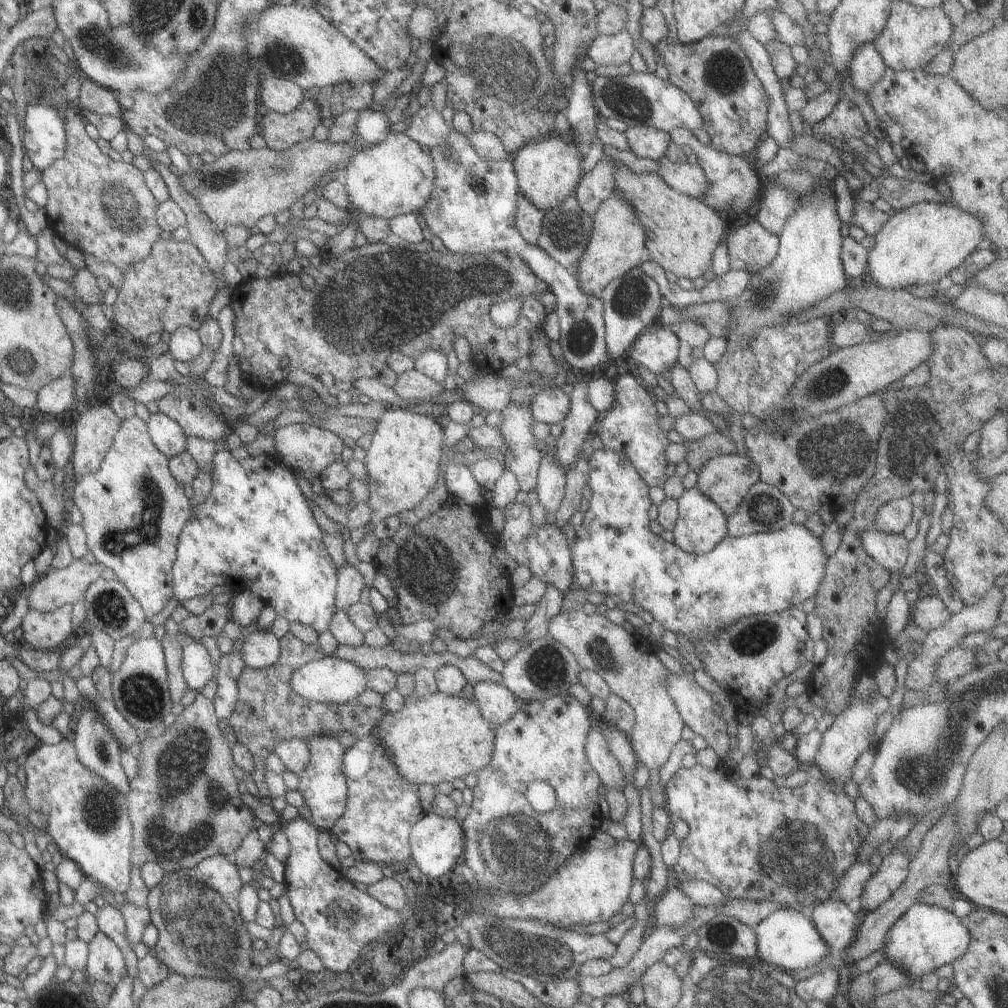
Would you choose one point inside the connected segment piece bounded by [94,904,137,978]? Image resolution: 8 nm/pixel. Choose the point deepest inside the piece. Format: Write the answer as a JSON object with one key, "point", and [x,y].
{"point":[109,921]}

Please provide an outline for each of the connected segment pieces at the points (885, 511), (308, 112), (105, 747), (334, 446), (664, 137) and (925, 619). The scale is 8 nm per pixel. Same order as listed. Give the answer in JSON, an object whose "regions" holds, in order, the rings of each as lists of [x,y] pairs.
{"regions":[[[[908,497],[889,500],[877,508],[875,518],[873,518],[873,529],[899,534],[911,522],[913,507]]],[[[304,98],[295,110],[287,114],[267,111],[265,115],[258,117],[257,132],[267,148],[282,151],[296,142],[311,138],[313,129],[320,122],[315,102]]],[[[84,703],[82,705],[83,710],[81,714],[79,714],[79,718],[77,718],[73,729],[75,738],[73,738],[72,744],[73,748],[75,748],[75,756],[77,756],[77,760],[79,760],[89,772],[97,774],[97,776],[103,778],[111,788],[115,788],[119,794],[124,795],[128,791],[128,780],[121,768],[119,760],[121,754],[119,748],[120,744],[111,736],[107,724],[103,724],[101,718],[97,716],[97,712],[95,712],[93,708],[84,705]]],[[[292,423],[279,427],[272,439],[274,450],[282,462],[309,482],[321,476],[323,468],[327,468],[332,462],[339,461],[340,452],[344,447],[341,438],[335,436],[333,432],[307,423]]],[[[632,126],[623,131],[628,150],[635,156],[657,161],[670,142],[668,132],[650,126]]],[[[920,595],[913,605],[915,606],[912,610],[913,624],[925,632],[935,630],[951,618],[951,613],[937,595],[927,597]]]]}

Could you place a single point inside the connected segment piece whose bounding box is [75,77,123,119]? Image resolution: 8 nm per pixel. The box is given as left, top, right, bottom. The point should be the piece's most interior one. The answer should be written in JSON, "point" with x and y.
{"point":[93,98]}

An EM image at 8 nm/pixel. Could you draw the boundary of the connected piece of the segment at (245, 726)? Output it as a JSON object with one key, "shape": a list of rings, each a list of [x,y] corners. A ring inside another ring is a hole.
{"shape":[[[291,633],[281,636],[278,642],[280,654],[271,666],[260,669],[245,667],[241,670],[241,674],[237,678],[235,706],[233,712],[226,718],[227,724],[232,728],[233,722],[229,722],[229,720],[241,722],[235,738],[236,742],[243,744],[254,758],[254,767],[250,775],[257,787],[258,797],[269,797],[263,777],[264,759],[273,752],[277,742],[291,739],[305,741],[305,738],[313,738],[317,734],[337,737],[341,732],[349,732],[351,736],[357,738],[364,737],[372,732],[373,728],[377,726],[379,718],[384,716],[384,710],[381,708],[361,706],[355,699],[346,703],[335,704],[313,702],[297,696],[289,688],[291,672],[309,661],[323,658],[324,655],[316,642],[303,644]],[[255,722],[259,728],[257,738],[245,738],[247,736],[245,732],[255,732]]]}

